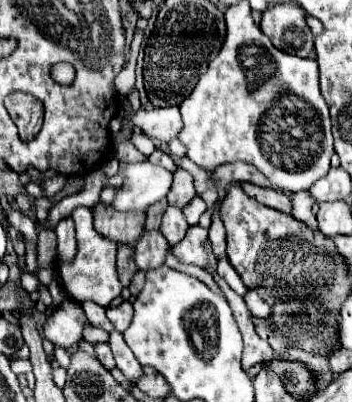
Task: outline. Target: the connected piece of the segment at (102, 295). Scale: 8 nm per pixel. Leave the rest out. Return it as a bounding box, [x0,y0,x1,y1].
[57,207,123,307]

